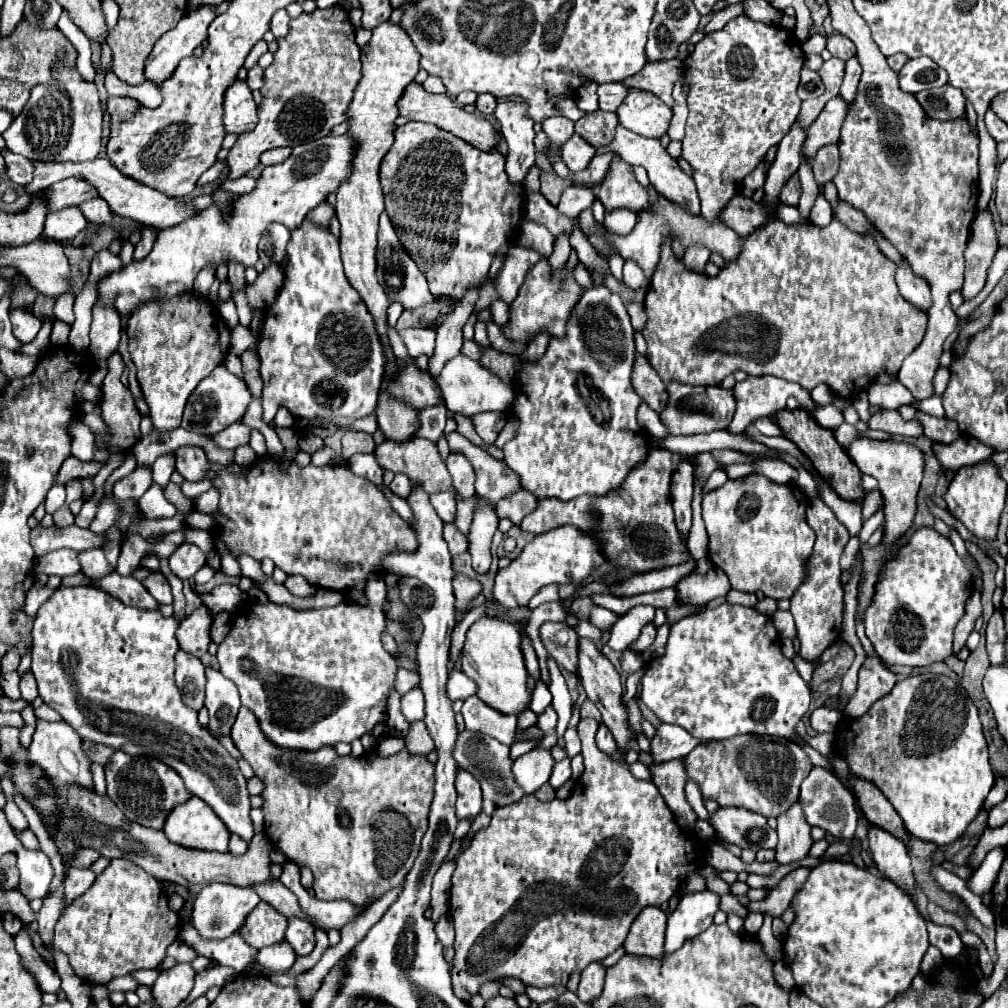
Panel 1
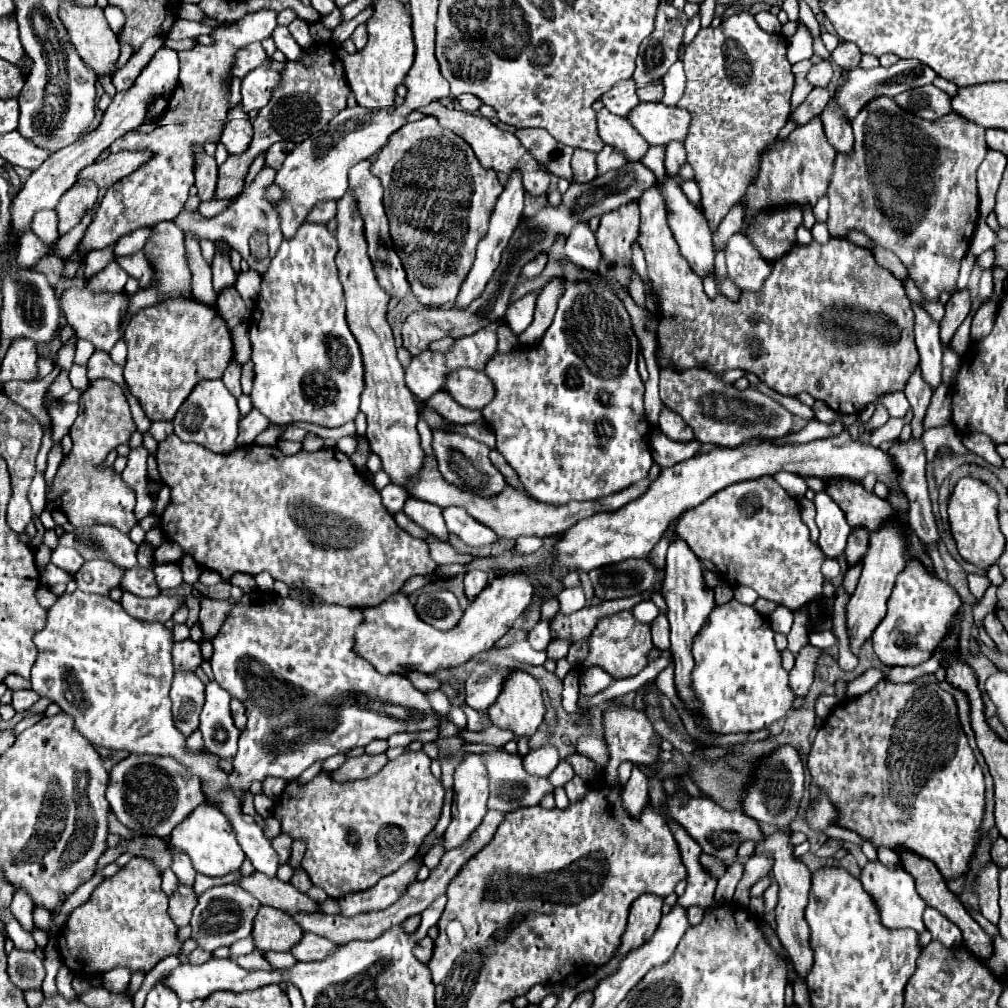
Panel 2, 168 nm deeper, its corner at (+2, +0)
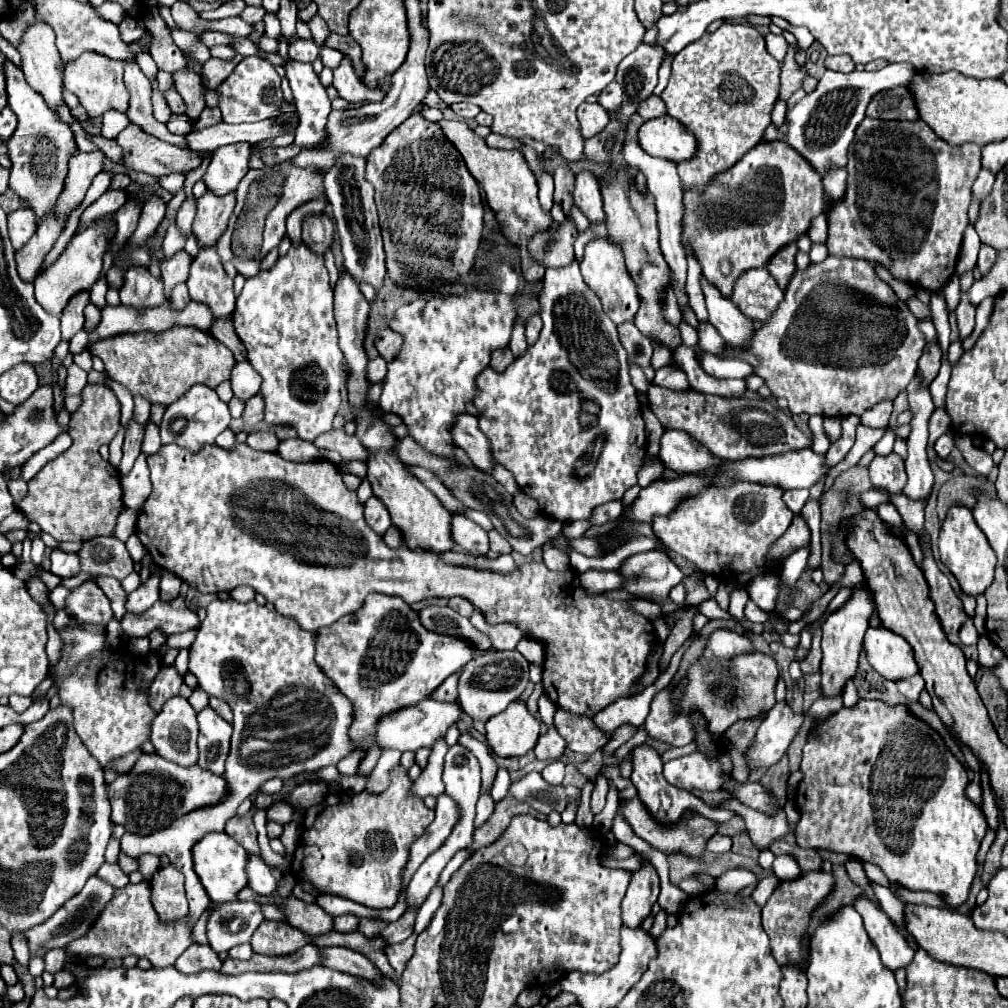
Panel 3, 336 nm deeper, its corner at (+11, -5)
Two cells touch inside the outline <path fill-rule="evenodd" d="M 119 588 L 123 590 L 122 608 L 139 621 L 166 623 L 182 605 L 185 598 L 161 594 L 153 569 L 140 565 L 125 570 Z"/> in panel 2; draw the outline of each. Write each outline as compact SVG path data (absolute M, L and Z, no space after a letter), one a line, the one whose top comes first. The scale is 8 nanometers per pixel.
M140 565L124 571L119 588L141 598L157 597L158 594L161 594L153 569L144 569Z
M123 590L122 608L130 617L139 621L166 623L182 605L187 604L186 597L158 594L157 597L141 598Z

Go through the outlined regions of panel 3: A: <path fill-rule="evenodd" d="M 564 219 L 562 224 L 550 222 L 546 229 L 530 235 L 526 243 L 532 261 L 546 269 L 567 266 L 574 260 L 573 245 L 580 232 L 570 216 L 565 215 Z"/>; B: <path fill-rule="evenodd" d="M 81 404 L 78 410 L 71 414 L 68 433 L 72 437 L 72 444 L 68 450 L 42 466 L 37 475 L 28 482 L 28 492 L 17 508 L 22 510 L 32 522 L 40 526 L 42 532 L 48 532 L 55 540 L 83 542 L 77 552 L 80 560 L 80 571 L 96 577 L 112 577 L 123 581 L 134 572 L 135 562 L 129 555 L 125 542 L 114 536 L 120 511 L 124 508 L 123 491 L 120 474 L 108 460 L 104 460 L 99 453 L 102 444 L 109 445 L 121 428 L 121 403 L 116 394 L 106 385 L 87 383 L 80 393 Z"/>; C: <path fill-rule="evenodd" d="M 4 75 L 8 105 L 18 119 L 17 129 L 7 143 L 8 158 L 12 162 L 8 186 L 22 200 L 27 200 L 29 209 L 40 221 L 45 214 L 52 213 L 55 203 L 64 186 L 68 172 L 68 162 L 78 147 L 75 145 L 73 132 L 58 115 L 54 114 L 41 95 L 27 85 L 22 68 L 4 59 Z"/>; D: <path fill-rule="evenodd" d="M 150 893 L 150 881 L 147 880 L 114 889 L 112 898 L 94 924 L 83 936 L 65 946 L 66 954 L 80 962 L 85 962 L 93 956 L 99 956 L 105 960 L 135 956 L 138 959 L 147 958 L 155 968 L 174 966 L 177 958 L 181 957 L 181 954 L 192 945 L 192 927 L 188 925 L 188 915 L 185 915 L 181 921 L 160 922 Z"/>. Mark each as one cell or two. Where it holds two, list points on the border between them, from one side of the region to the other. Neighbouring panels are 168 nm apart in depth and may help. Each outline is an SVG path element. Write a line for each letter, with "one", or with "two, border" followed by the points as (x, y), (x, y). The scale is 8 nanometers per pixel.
A: one
B: two, border (113, 535), (95, 535), (81, 541)
C: one
D: one

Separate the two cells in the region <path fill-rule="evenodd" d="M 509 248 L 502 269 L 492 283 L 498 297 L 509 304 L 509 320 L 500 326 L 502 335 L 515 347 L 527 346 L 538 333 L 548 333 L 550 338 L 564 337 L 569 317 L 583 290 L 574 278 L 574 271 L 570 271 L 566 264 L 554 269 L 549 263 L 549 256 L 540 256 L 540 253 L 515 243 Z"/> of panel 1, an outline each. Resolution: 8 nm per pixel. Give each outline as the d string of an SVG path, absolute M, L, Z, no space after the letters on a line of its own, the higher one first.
M515 243L509 247L510 251L502 263L502 269L494 277L494 287L498 291L498 297L508 304L514 302L519 293L526 273L541 259L540 253L534 250L524 249Z
M541 256L528 270L516 299L509 304L509 320L500 326L502 335L515 347L527 346L538 333L548 333L550 338L564 337L569 317L577 301L580 301L582 290L574 278L574 271L570 271L566 264L554 269L549 263L549 256Z

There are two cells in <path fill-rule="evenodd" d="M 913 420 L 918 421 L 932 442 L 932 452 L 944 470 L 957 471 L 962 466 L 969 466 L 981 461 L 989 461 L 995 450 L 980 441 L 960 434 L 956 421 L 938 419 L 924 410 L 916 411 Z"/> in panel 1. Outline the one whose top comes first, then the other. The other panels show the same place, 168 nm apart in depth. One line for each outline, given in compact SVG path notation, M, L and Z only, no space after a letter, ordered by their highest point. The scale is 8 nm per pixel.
M918 410L915 414L916 416L913 420L920 423L920 426L923 428L923 435L926 435L931 441L948 444L958 440L962 436L956 421L946 418L938 419L925 413L924 410Z
M962 435L958 440L948 444L938 441L931 442L932 452L934 452L934 456L936 456L936 459L941 463L944 470L957 471L962 466L973 465L981 461L989 461L991 455L995 453L995 450L991 449L991 447L987 447L983 443L980 443L980 441L969 436Z

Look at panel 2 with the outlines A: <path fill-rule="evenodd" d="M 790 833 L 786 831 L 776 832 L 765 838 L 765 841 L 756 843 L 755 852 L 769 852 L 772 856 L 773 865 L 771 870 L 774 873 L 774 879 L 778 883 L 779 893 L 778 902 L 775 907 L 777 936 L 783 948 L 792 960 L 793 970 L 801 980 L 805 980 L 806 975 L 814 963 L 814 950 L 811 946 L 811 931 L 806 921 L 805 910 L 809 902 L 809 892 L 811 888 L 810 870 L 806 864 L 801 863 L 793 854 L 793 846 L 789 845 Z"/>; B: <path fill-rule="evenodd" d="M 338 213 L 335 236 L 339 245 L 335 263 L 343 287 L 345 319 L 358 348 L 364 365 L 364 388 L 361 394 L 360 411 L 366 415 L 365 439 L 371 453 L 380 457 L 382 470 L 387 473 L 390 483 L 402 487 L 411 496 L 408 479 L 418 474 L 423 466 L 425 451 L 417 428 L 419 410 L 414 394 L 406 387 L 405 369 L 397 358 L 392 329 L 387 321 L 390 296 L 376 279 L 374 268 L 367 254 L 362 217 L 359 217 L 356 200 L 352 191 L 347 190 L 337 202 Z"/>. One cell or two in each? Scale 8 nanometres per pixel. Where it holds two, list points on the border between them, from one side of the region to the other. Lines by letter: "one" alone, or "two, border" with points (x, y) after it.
A: one
B: one

